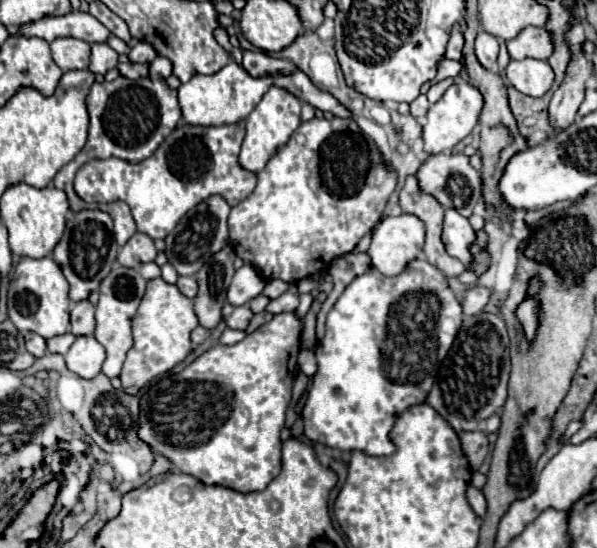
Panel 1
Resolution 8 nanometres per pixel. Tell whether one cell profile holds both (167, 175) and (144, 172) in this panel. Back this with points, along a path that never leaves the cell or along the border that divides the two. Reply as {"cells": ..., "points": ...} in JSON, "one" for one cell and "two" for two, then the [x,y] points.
{"cells":"one","points":[[156,171]]}

